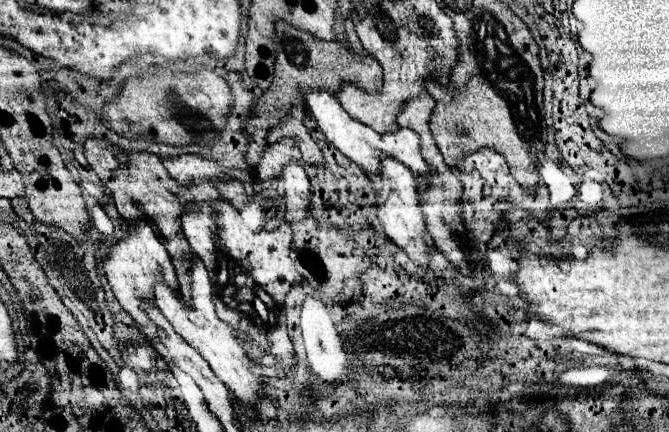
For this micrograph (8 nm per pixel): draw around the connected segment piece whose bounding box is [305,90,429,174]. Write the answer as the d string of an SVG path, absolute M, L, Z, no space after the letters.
M307 90L305 104L307 104L311 116L317 120L321 132L327 136L327 140L331 144L335 144L335 148L339 148L347 158L351 158L365 172L375 172L375 168L379 166L379 156L395 156L397 160L401 160L415 174L427 174L429 172L429 168L427 168L427 164L425 164L425 160L423 160L423 156L419 152L419 136L417 136L417 132L413 132L409 128L399 128L395 132L379 134L373 128L369 128L369 126L361 124L359 120L351 118L343 110L343 106L335 100L335 96L325 92L325 90Z

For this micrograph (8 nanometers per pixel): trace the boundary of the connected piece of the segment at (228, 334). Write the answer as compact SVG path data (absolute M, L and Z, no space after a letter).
M195 252L189 254L189 264L191 264L191 298L183 300L183 296L177 290L173 290L163 278L159 278L153 286L155 288L155 304L165 314L165 318L173 324L175 332L181 334L183 340L187 344L191 344L209 362L211 370L227 384L227 388L235 394L235 398L239 398L243 402L255 402L257 396L261 394L263 376L255 376L247 370L249 358L247 358L245 350L239 346L239 338L247 338L247 336L229 328L227 324L223 324L217 318L215 306L211 300L213 292L211 292L207 268L201 262L201 258L195 256Z

